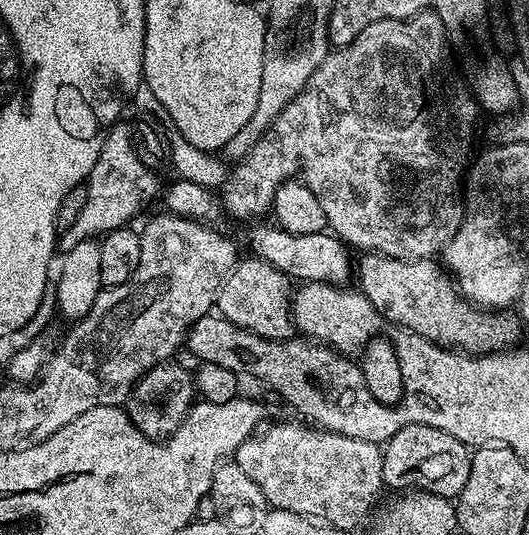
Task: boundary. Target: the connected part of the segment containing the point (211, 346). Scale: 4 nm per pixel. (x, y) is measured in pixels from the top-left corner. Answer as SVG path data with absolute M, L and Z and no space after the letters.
M218 313L202 316L193 324L185 340L186 349L198 358L199 362L218 365L242 377L250 375L264 381L272 387L300 416L311 426L328 433L340 433L348 438L364 439L382 445L388 442L402 427L406 427L404 419L400 419L397 409L418 409L418 401L410 397L410 389L404 389L401 401L396 406L381 404L373 398L368 385L363 379L361 368L345 354L331 349L327 345L319 345L303 337L290 337L285 340L264 339L257 334L248 332L226 320Z

